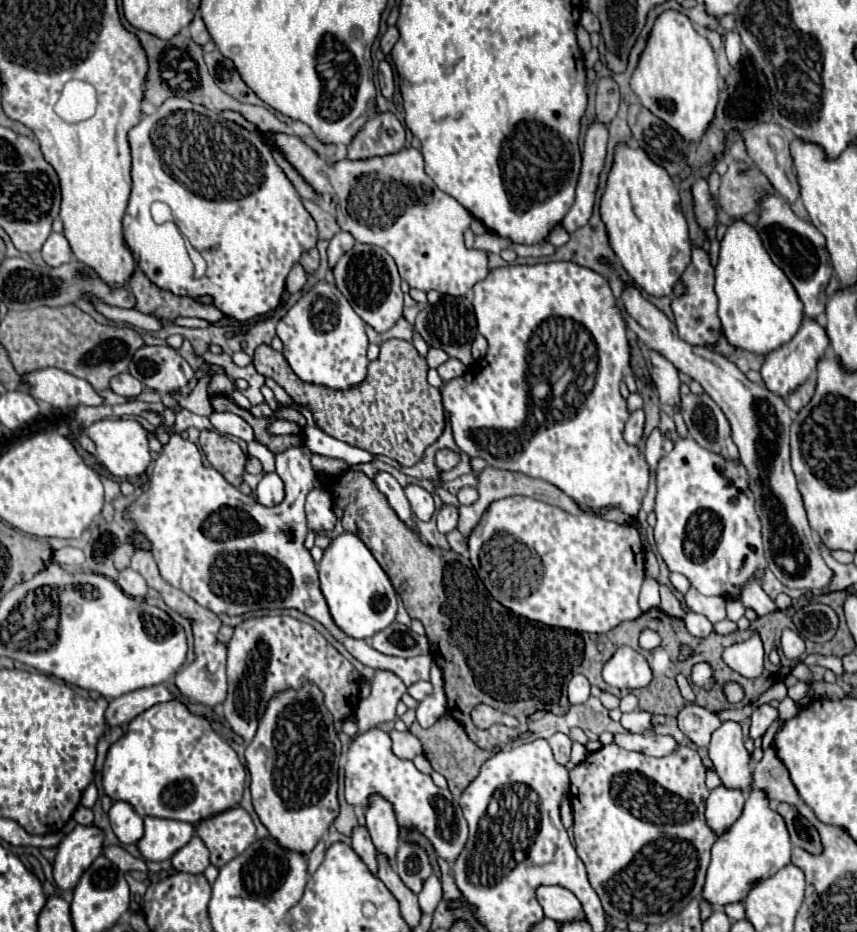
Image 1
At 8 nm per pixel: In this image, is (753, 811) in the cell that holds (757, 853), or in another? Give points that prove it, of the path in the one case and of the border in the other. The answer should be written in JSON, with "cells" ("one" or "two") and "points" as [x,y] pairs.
{"cells":"one","points":[[763,828]]}

